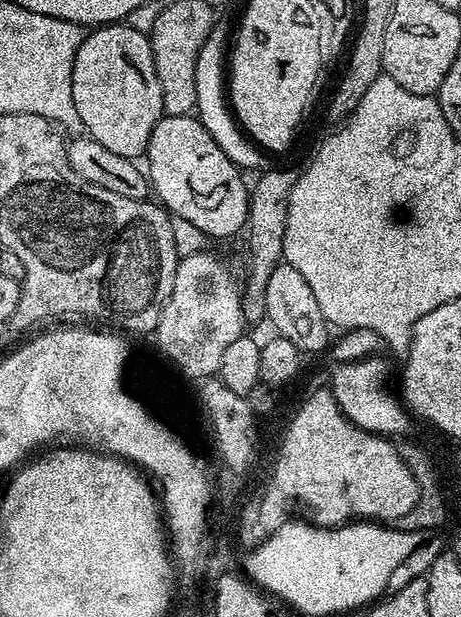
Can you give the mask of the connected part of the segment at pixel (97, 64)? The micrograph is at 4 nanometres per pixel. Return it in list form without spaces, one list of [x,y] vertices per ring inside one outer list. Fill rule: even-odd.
[[[128,24],[90,29],[75,52],[71,100],[75,100],[75,112],[79,112],[81,129],[88,137],[115,156],[140,159],[149,149],[155,124],[165,114],[163,88],[159,88],[148,33]]]

